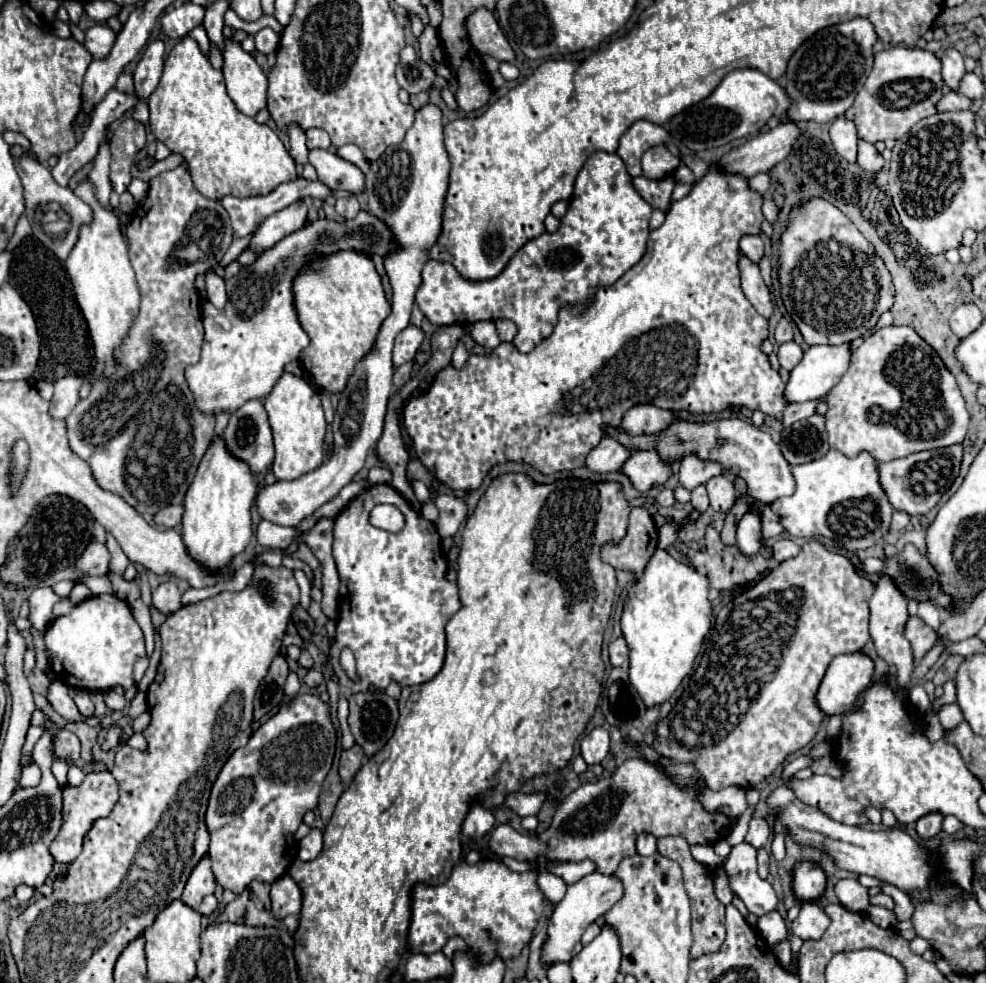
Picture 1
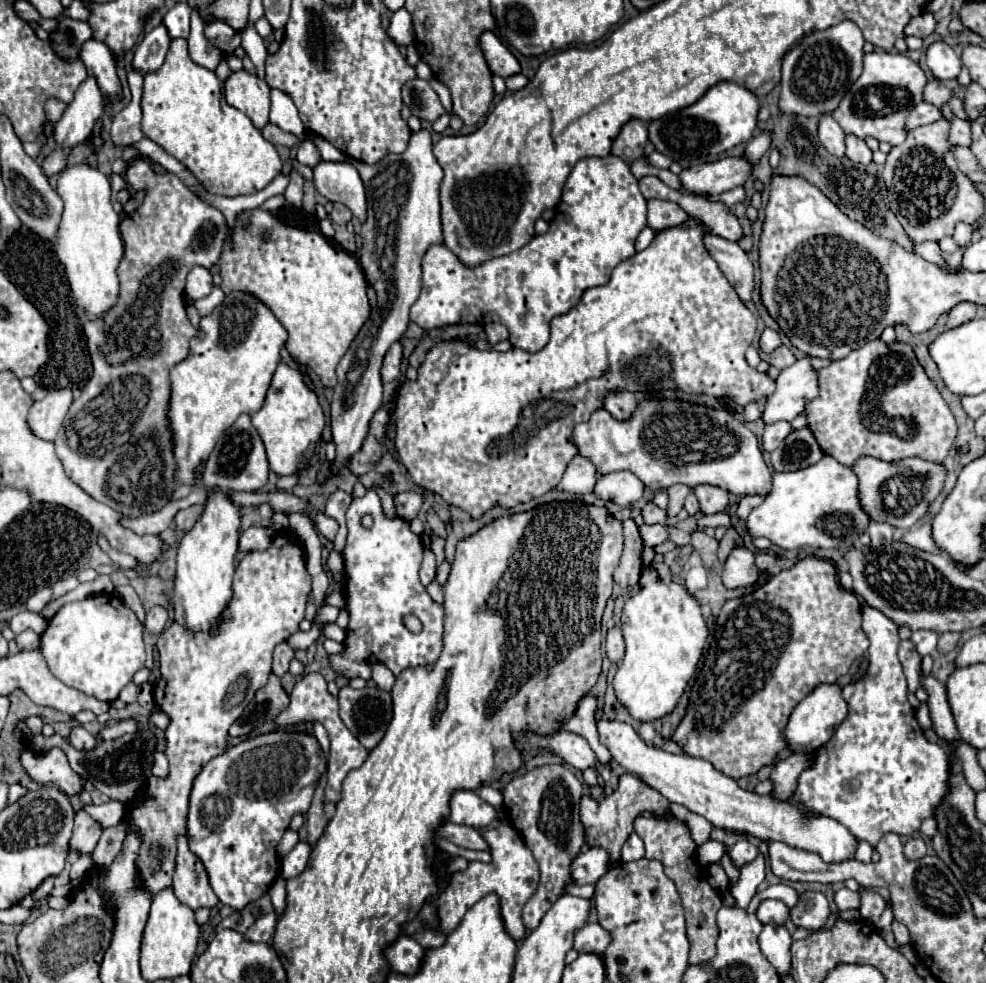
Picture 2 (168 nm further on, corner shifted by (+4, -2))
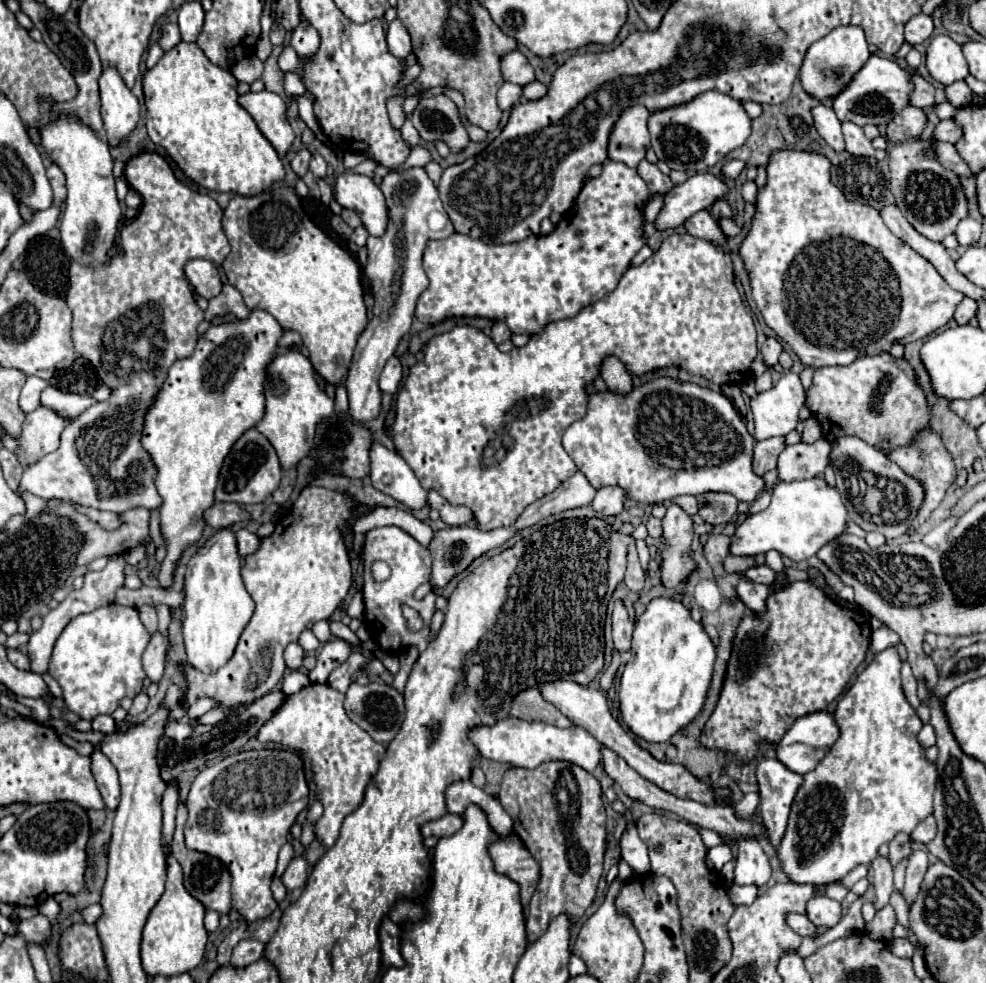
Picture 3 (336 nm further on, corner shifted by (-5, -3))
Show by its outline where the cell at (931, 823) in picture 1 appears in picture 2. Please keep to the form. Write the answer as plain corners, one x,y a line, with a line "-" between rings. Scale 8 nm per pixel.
911,837
907,843
905,843
905,857
907,859
921,859
923,855
925,855
925,851
927,851
927,845
925,845
925,841
923,841
923,837

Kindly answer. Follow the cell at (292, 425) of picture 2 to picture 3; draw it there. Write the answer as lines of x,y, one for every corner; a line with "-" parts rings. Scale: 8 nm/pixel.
290,348
286,354
276,354
274,360
268,364
264,396
266,410
264,418
256,424
256,430
270,440
270,444
278,452
282,468
294,468
300,462
300,458
304,458
310,450
308,430
314,430
324,416
334,414
334,400
330,400
326,392
320,390
310,360
294,348

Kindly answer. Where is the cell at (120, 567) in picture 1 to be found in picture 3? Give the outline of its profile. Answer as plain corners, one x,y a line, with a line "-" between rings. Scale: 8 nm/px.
142,606
142,608
138,608
138,612
140,612
140,620
146,626
146,630
150,634
154,634
158,628
158,616
156,616
154,606

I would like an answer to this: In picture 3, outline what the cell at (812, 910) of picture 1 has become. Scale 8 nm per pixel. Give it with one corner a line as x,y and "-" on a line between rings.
812,898
808,902
808,918
818,928
832,928
842,918
840,902
832,900
832,898

